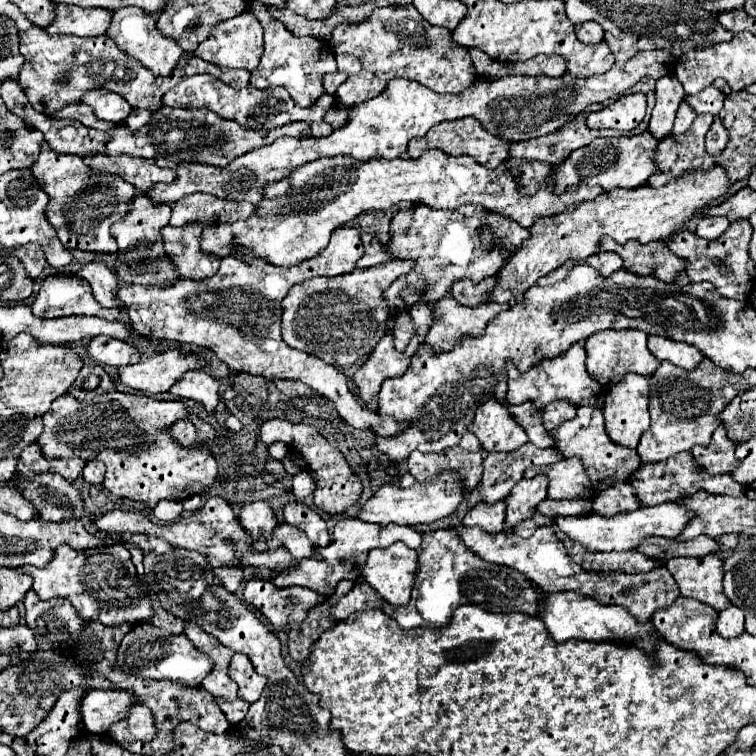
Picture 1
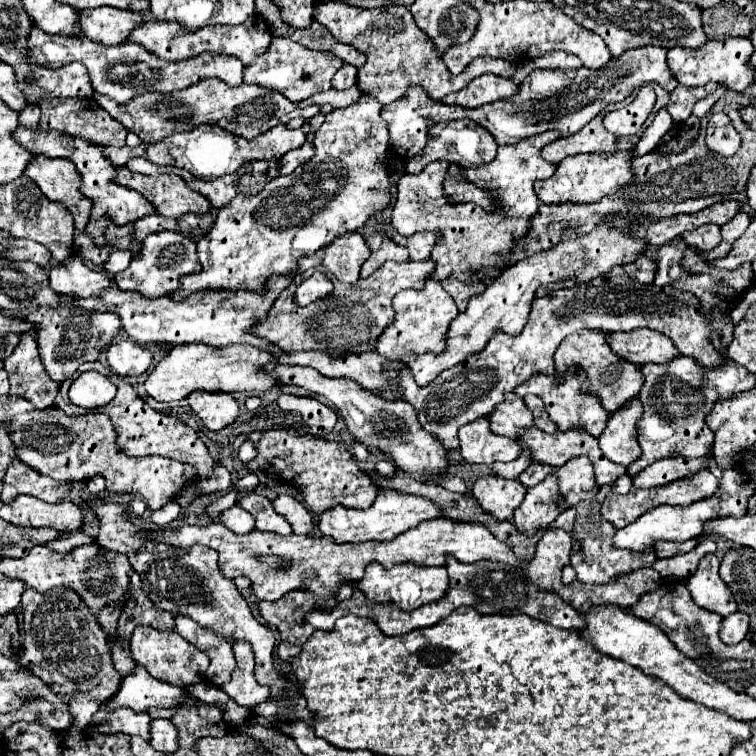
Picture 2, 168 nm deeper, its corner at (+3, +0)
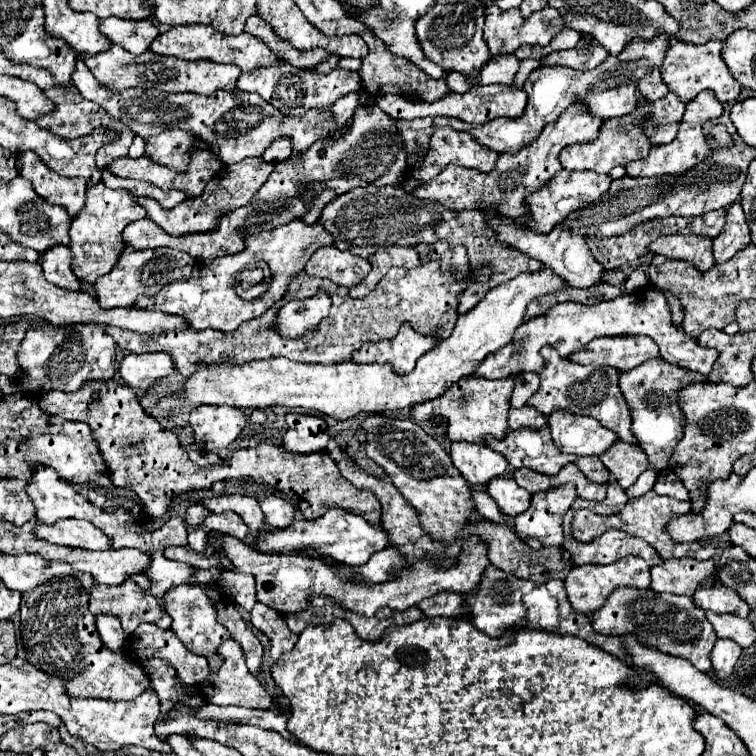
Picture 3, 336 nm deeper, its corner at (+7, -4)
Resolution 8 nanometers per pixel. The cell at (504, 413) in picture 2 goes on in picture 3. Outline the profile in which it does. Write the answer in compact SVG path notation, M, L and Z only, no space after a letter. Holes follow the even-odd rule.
M474 375L462 377L456 385L452 385L442 397L434 401L426 401L424 405L414 405L410 415L416 421L432 421L440 417L446 423L446 435L450 441L468 441L468 443L484 443L486 435L502 439L506 435L506 421L510 409L510 395L514 389L514 379L478 379Z

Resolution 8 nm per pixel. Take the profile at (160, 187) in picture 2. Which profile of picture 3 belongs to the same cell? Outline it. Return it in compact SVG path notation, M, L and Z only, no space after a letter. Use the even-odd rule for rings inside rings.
M244 159L236 165L226 165L226 169L222 169L220 173L216 173L216 177L212 177L212 181L206 185L204 193L198 199L188 199L170 211L162 209L154 199L148 197L138 197L136 201L148 211L148 217L172 237L182 237L184 233L208 233L208 229L216 229L216 221L220 221L220 217L234 211L236 207L246 205L270 177L272 169L274 165L266 163L264 159Z

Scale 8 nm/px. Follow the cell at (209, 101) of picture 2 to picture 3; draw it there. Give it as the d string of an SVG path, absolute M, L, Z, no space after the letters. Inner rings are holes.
M78 57L76 71L72 73L72 83L78 87L80 95L88 101L98 103L108 111L112 119L122 121L128 125L136 135L140 137L154 137L160 131L166 129L184 129L194 131L196 137L212 145L222 161L226 165L238 163L246 157L262 157L264 149L276 141L276 137L292 137L292 147L296 151L308 149L314 141L324 139L324 133L332 133L332 129L340 129L340 125L346 125L352 119L352 113L358 105L358 93L350 93L348 97L342 97L334 103L334 115L332 113L320 113L320 111L308 111L304 117L286 117L282 115L274 105L262 101L256 93L244 93L244 91L216 91L212 97L194 95L194 93L162 93L154 95L152 91L140 89L124 89L112 93L112 89L104 89L92 75L92 71L84 65L84 59Z

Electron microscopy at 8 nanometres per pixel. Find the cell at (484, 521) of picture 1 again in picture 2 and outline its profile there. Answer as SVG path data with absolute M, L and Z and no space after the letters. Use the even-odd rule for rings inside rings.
M488 475L472 485L472 495L476 497L484 513L492 513L496 521L508 521L514 509L522 503L526 487L520 485L520 481Z

